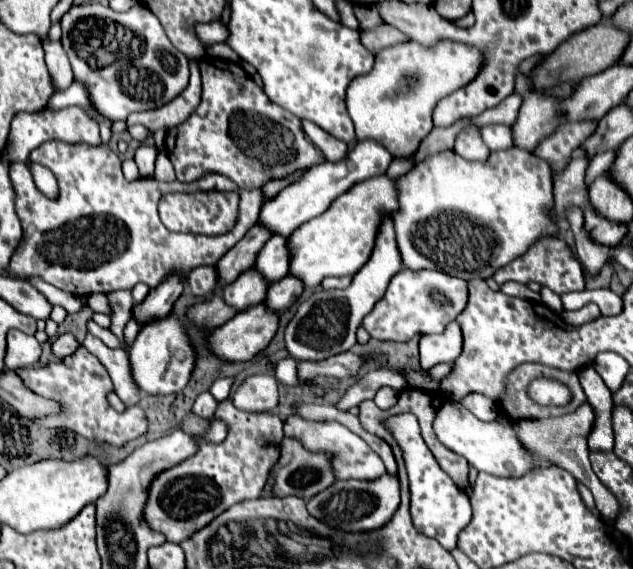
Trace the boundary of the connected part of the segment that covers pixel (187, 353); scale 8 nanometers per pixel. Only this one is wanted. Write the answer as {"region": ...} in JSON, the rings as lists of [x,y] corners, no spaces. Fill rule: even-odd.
{"region":[[[168,314],[160,320],[150,320],[146,326],[142,326],[128,354],[132,364],[132,376],[138,388],[142,392],[152,392],[152,394],[180,392],[190,382],[190,376],[196,366],[194,346],[190,342],[190,336],[186,334],[184,322],[178,322],[176,314]]]}

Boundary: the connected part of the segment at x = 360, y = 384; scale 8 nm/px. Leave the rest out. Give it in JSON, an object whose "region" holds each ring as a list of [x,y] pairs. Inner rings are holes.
{"region":[[[378,368],[378,370],[372,370],[368,372],[366,376],[362,376],[356,384],[352,384],[344,394],[342,398],[338,400],[336,408],[340,412],[348,412],[348,408],[352,406],[358,406],[362,400],[372,400],[376,396],[376,392],[384,386],[390,386],[394,388],[396,392],[402,392],[406,388],[406,380],[394,372],[394,370],[388,370],[388,368]]]}

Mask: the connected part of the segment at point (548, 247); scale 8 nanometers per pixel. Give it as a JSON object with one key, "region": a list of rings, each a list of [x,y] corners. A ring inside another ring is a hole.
{"region":[[[542,238],[538,240],[534,246],[530,246],[530,250],[512,260],[504,270],[498,270],[494,274],[496,284],[504,284],[504,282],[520,282],[520,284],[528,284],[528,282],[538,282],[540,286],[550,288],[556,294],[566,294],[572,290],[584,290],[584,268],[580,264],[580,260],[576,258],[576,254],[570,250],[570,246],[560,240],[560,238]]]}

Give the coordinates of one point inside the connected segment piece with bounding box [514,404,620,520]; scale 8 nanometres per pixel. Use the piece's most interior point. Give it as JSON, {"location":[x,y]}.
{"location":[566,438]}

